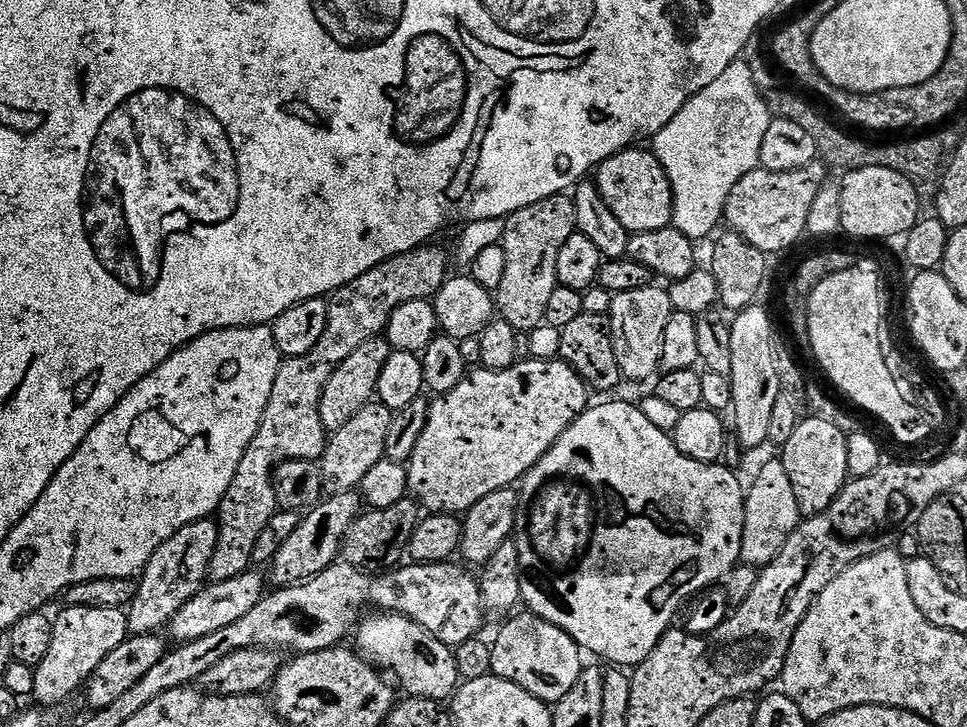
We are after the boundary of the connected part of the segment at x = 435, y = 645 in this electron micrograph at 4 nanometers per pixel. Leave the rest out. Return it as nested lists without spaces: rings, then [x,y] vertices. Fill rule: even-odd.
[[[374,612],[374,615],[366,618],[364,616],[359,621],[356,628],[359,653],[377,669],[390,672],[398,680],[403,690],[410,694],[409,697],[426,698],[439,702],[445,700],[444,698],[449,699],[460,678],[453,649],[406,615],[399,612],[384,613],[388,612]]]

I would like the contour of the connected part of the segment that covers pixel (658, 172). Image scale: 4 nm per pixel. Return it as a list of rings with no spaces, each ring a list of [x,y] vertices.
[[[633,146],[629,149],[624,149],[618,155],[611,156],[599,165],[594,178],[599,195],[601,195],[607,206],[613,210],[616,218],[620,220],[620,224],[632,234],[658,231],[669,227],[672,221],[672,186],[661,159],[655,153],[652,153],[648,158],[648,182],[650,182],[648,212],[632,212],[630,208],[626,210],[624,204],[620,204],[619,200],[624,198],[624,192],[628,190],[628,178],[626,177],[628,173],[635,175],[635,184],[638,184],[638,180],[642,180],[642,176],[646,180],[645,149]]]

